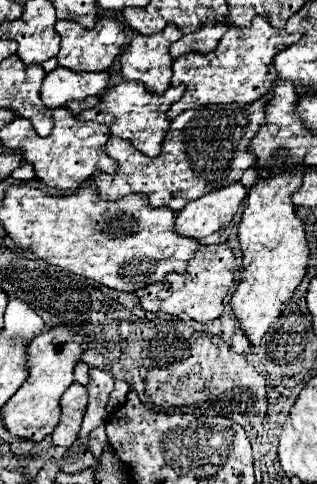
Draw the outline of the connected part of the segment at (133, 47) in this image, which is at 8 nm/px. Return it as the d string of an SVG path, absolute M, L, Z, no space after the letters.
M168 24L162 32L152 34L152 36L136 36L132 42L128 42L120 54L120 66L122 66L122 76L126 80L136 80L142 82L144 88L150 94L160 94L166 92L166 88L170 86L170 78L172 78L172 56L168 52L170 44L176 42L178 38L182 38L182 32L174 26Z

